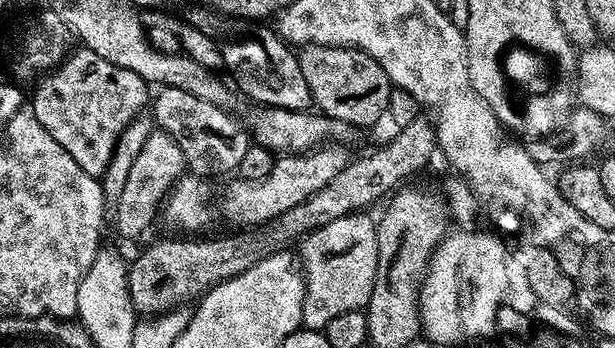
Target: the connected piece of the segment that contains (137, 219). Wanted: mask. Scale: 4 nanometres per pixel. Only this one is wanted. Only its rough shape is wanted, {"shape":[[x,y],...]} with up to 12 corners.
{"shape":[[156,129],[113,204],[127,239],[149,230],[187,170],[185,153]]}

